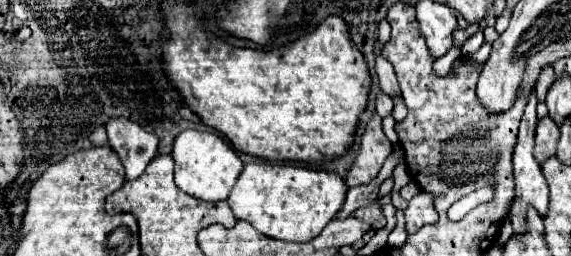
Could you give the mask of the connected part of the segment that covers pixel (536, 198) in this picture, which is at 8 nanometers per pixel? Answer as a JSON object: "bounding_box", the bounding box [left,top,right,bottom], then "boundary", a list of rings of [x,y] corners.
{"bounding_box":[510,91,548,231],"boundary":[[[530,91],[528,97],[528,105],[524,109],[522,121],[520,121],[520,131],[518,131],[518,141],[514,147],[514,157],[512,157],[512,165],[514,165],[514,181],[516,181],[516,201],[512,203],[510,209],[510,221],[514,231],[522,231],[522,219],[526,217],[526,209],[532,205],[540,215],[546,213],[546,201],[548,201],[548,185],[546,179],[540,171],[538,161],[534,159],[532,151],[534,151],[534,127],[536,127],[536,91]]]}

